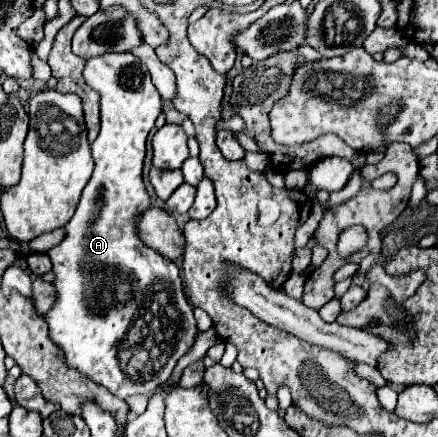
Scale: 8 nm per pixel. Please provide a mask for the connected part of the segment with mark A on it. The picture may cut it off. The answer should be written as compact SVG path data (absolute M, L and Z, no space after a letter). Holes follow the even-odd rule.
M114 52L90 58L84 68L84 80L102 96L102 128L92 142L96 168L82 192L76 214L64 226L64 242L48 250L54 264L52 272L56 274L54 286L58 286L58 300L46 314L46 322L50 326L50 338L64 350L68 366L90 376L124 400L132 394L148 396L150 390L166 382L176 362L194 346L198 328L192 306L184 294L178 266L154 248L148 248L136 232L142 212L150 208L150 196L142 182L142 164L146 156L146 138L162 112L162 98L150 74L142 70L138 58L132 54ZM106 266L112 266L114 272L110 270L108 274L108 270L104 270ZM120 278L130 280L126 300L102 304L98 294L116 292ZM156 282L170 282L170 299L180 312L176 352L120 352L132 320L140 316L140 308L150 298L152 284Z

